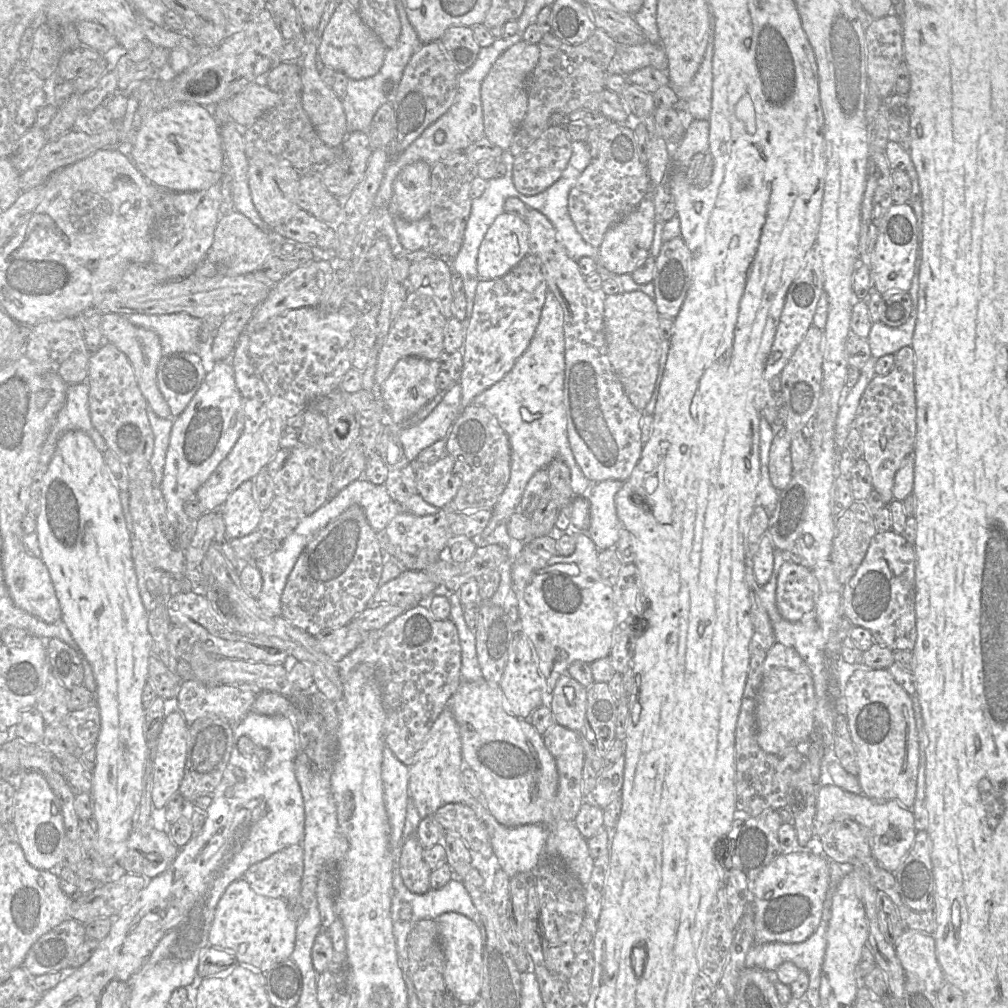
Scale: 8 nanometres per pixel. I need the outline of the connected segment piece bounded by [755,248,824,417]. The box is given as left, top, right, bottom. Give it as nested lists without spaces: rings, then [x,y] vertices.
[[[811,248],[804,257],[803,267],[800,273],[789,286],[785,296],[783,310],[765,365],[762,382],[755,398],[755,406],[760,411],[760,417],[761,411],[766,406],[777,406],[772,398],[773,390],[770,387],[770,381],[773,377],[780,376],[783,368],[812,326],[817,304],[824,293],[823,285],[824,276],[822,260],[819,253],[814,248]]]

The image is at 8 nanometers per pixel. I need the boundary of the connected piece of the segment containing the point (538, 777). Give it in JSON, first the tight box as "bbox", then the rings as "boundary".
{"bbox":[447,679,558,827],"boundary":[[[484,679],[473,682],[462,680],[447,707],[452,711],[459,728],[464,765],[478,777],[482,801],[495,819],[506,827],[526,824],[555,825],[552,815],[558,787],[555,759],[546,748],[543,735],[538,733],[530,720],[510,713],[499,685],[489,684]]]}

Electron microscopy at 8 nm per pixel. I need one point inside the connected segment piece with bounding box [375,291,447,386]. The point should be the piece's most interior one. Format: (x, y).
(418, 330)

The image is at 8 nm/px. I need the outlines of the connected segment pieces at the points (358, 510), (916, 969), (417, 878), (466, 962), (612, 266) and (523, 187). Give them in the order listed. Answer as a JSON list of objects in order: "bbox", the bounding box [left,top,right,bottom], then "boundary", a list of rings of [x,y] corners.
[{"bbox":[281,504,385,636],"boundary":[[[352,504],[322,529],[298,557],[281,594],[281,616],[312,636],[347,625],[369,607],[380,586],[385,560],[380,536],[369,524],[363,507]]]},{"bbox":[894,930,946,992],"boundary":[[[904,930],[894,948],[907,980],[922,980],[932,992],[937,992],[946,982],[936,959],[932,935]]]},{"bbox":[398,835,432,894],"boundary":[[[416,835],[408,837],[398,853],[398,870],[404,885],[415,894],[424,894],[431,889],[432,870],[423,858],[424,847]]]},{"bbox":[436,912,482,1005],"boundary":[[[447,912],[436,919],[445,956],[444,981],[450,993],[460,1002],[471,1005],[480,998],[482,984],[482,937],[473,920],[457,912]]]},{"bbox":[599,195,654,274],"boundary":[[[647,195],[625,218],[612,225],[599,246],[599,262],[613,274],[631,274],[650,255],[654,237],[654,203]]]},{"bbox":[513,125,572,196],"boundary":[[[552,125],[525,148],[513,163],[513,182],[516,189],[523,195],[534,196],[555,183],[565,170],[572,155],[572,140],[563,125]]]}]

